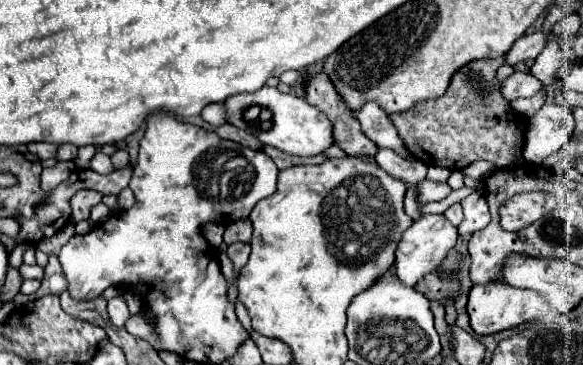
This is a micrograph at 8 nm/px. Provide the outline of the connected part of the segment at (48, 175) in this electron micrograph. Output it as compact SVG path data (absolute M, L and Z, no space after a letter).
M59 161L55 167L49 167L49 169L43 169L41 173L41 189L49 195L57 185L61 185L75 169L75 163L73 161Z

